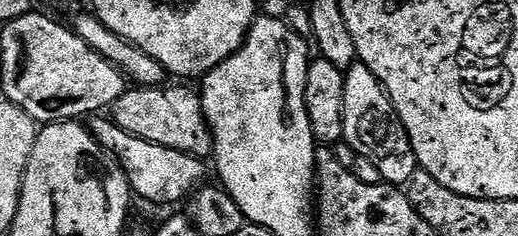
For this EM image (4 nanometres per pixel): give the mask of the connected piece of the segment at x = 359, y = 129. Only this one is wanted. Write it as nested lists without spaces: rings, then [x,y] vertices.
[[[360,61],[353,63],[344,73],[344,133],[343,140],[360,159],[372,161],[380,169],[382,182],[391,185],[409,184],[415,171],[419,170],[418,158],[410,144],[408,133],[386,96],[382,83]]]

